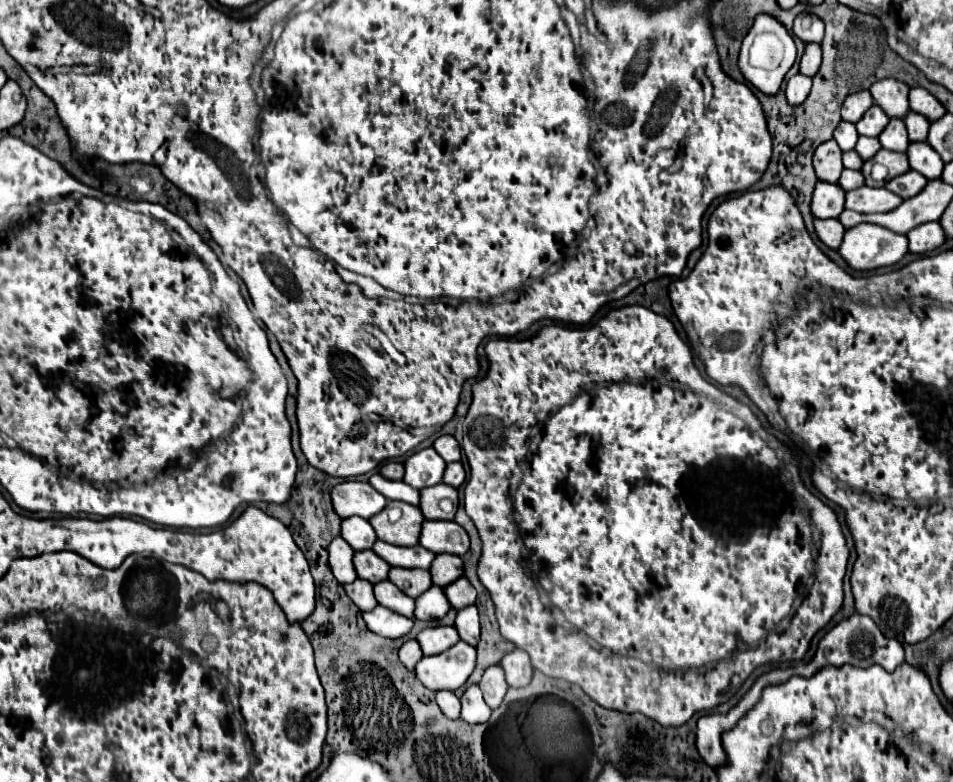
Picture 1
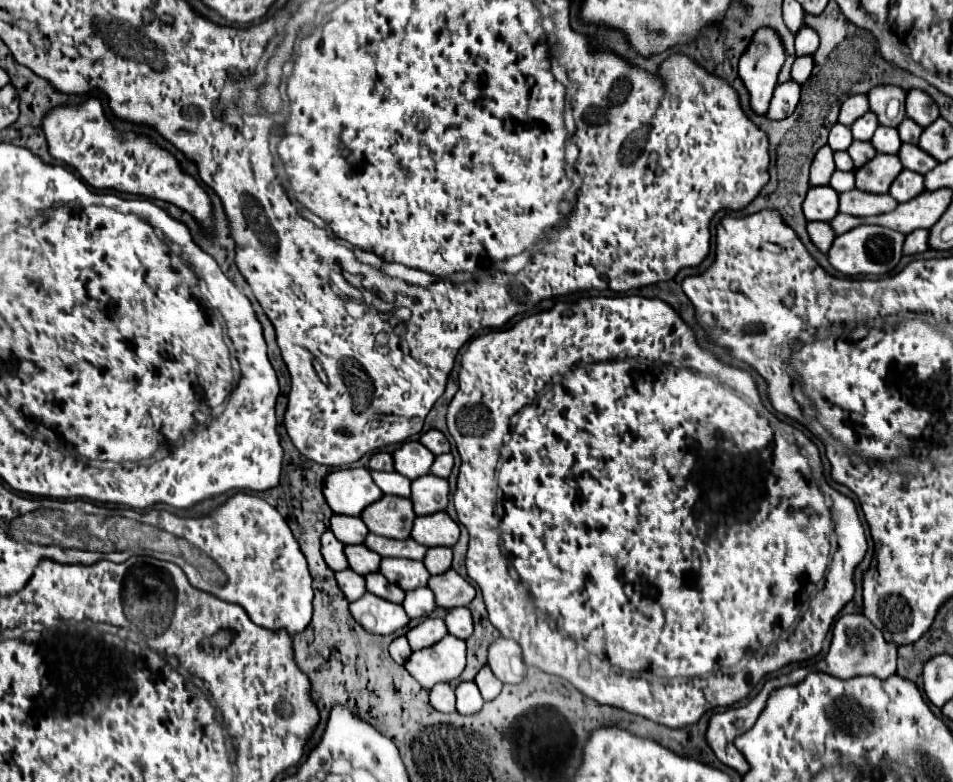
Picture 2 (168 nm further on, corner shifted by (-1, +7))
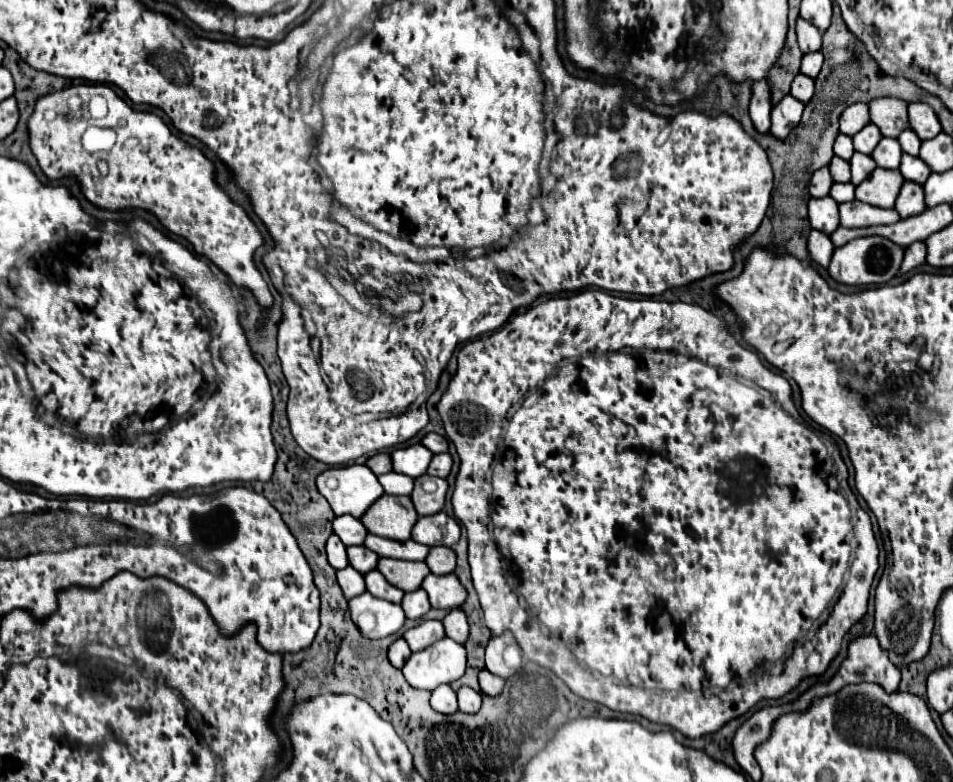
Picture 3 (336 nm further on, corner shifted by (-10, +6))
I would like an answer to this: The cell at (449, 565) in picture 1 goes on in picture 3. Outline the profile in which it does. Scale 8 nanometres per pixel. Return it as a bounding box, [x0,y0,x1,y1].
[426,547,456,575]

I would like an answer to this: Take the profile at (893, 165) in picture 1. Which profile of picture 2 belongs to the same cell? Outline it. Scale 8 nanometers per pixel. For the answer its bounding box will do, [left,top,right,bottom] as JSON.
[855,154,903,194]

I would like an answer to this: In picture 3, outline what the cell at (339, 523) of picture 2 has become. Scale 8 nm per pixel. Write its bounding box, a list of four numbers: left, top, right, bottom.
[332,515,368,545]

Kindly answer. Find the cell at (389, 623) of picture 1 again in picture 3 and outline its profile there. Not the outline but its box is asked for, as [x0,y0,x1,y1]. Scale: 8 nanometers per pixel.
[348,593,406,639]

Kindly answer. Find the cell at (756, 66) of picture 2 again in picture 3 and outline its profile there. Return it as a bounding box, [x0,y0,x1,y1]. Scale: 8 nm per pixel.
[750,79,772,133]

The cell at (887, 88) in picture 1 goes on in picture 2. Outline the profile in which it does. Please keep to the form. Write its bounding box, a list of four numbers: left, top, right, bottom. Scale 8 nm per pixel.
[867,86,905,128]

